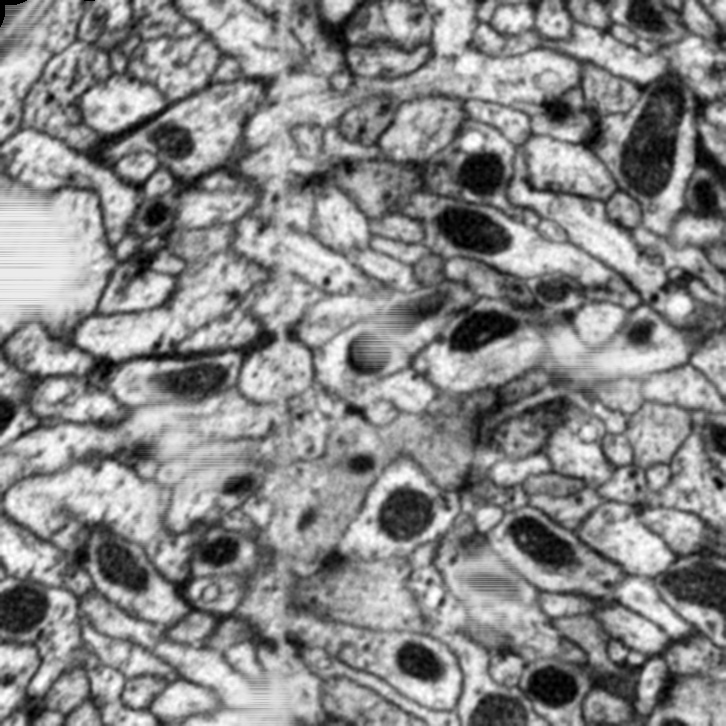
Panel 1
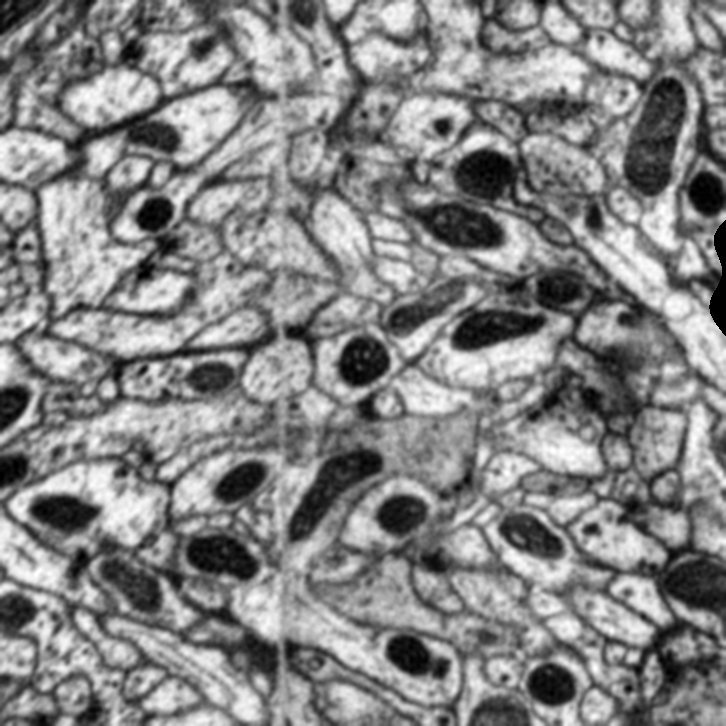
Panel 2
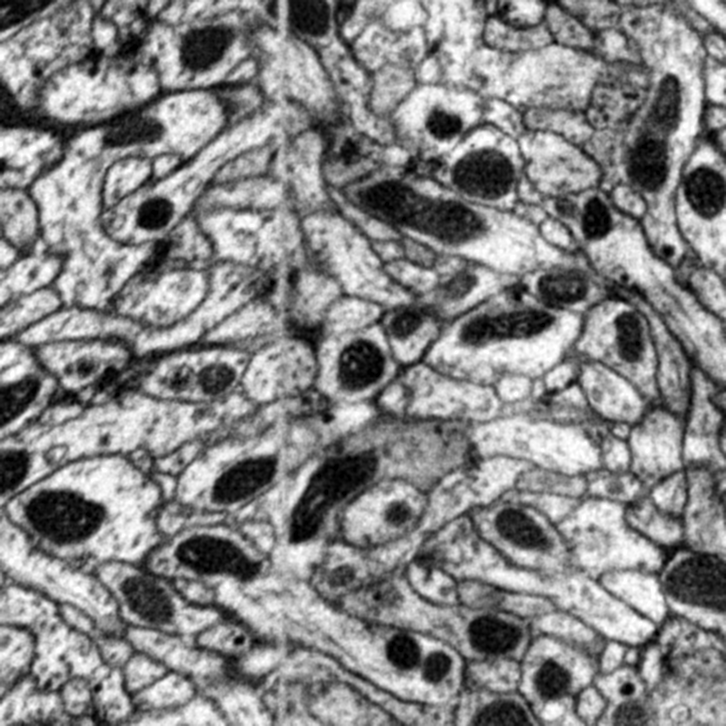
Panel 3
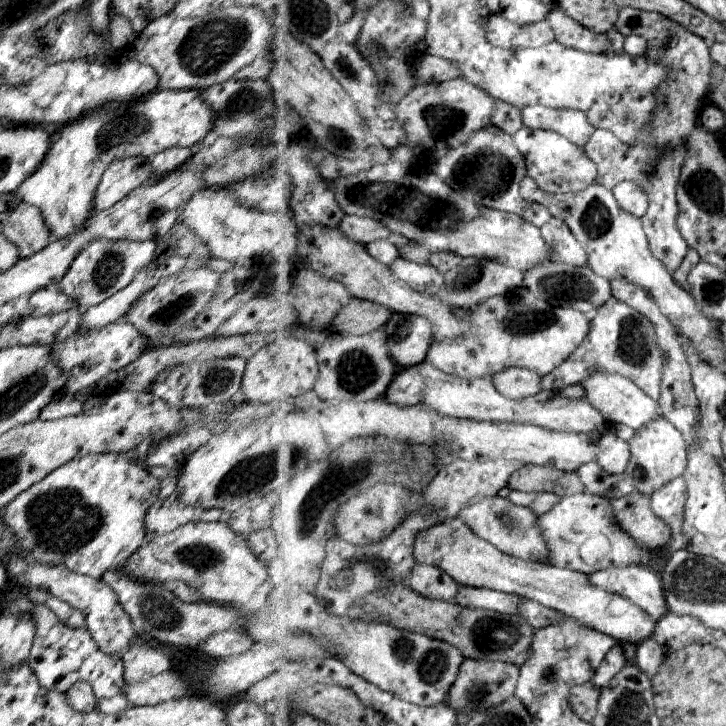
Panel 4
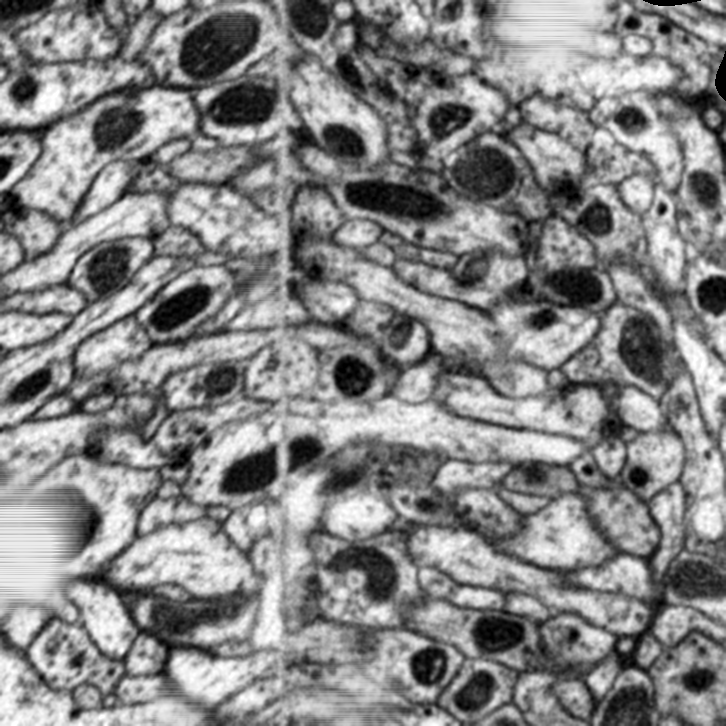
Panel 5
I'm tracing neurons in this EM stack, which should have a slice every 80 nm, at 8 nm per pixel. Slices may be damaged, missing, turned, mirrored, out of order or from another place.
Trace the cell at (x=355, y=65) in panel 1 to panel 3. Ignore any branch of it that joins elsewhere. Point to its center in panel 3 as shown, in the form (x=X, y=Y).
(x=377, y=47)

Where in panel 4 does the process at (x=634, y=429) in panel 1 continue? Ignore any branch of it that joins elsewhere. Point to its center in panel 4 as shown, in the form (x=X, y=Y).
(x=660, y=452)

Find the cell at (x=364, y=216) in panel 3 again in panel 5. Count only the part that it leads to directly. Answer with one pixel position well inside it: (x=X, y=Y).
(x=361, y=234)

